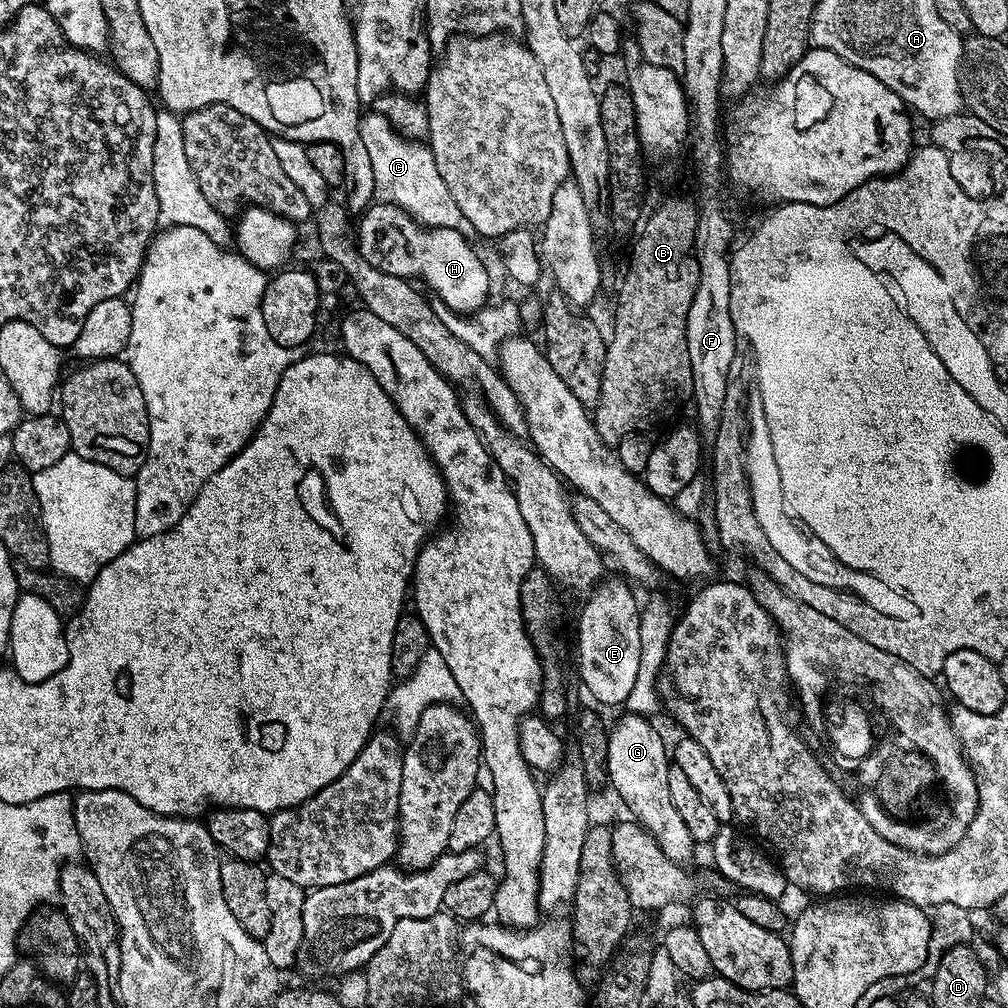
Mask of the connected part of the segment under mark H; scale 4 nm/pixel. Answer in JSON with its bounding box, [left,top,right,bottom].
[400,212,489,314]

